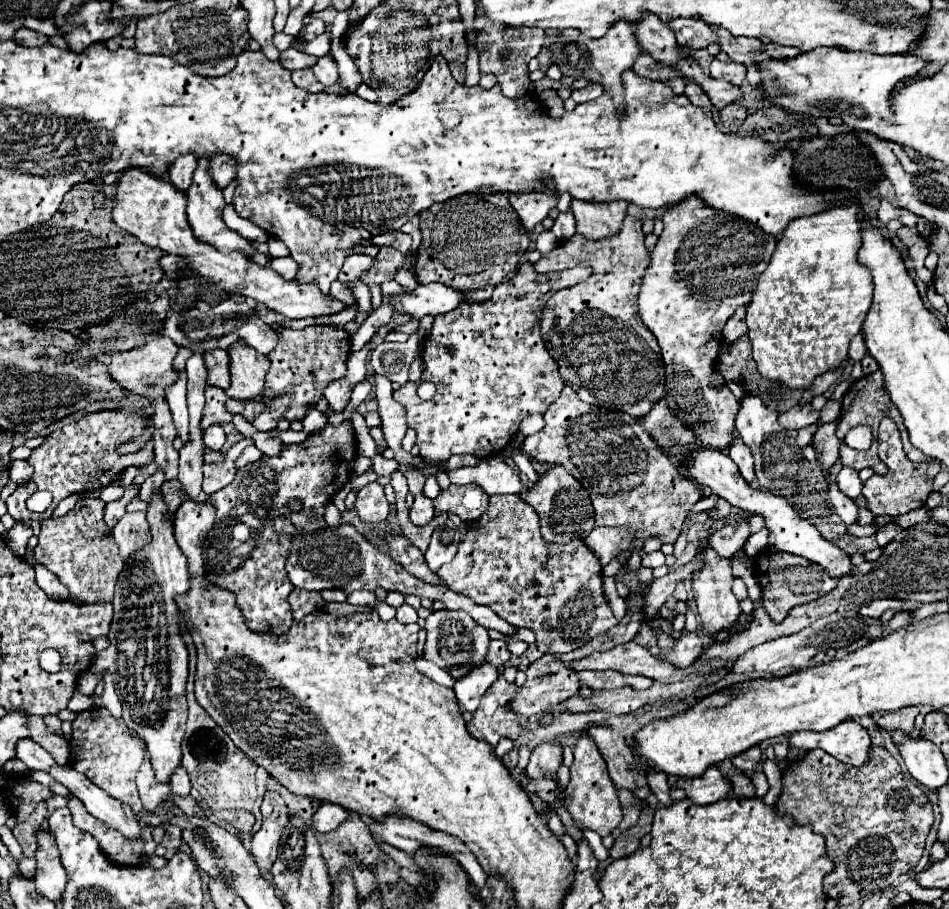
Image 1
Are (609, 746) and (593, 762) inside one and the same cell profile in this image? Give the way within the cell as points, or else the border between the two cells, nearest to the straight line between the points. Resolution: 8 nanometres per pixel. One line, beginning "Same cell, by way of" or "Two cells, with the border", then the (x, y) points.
Two cells, with the border (588, 734), (599, 748), (607, 764), (609, 777), (618, 790)

